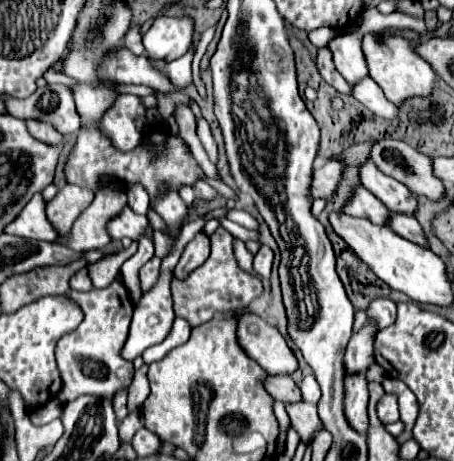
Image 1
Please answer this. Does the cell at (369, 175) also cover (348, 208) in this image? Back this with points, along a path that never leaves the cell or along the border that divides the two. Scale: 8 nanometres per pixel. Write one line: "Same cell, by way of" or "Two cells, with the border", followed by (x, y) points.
Two cells, with the border (360, 183), (371, 194), (379, 198), (390, 210), (390, 213)

